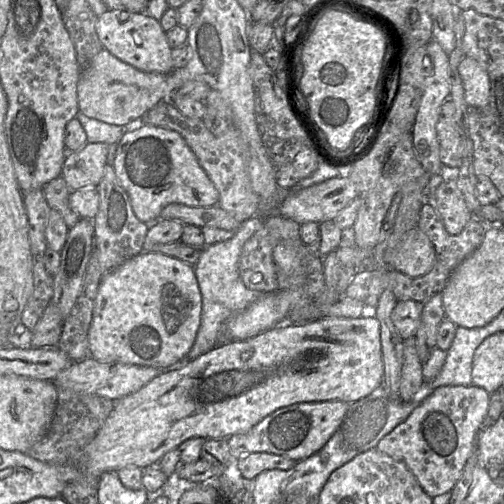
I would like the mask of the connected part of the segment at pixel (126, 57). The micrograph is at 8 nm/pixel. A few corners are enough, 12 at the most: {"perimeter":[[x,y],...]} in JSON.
{"perimeter":[[107,10],[96,22],[105,49],[144,72],[174,70],[159,21]]}

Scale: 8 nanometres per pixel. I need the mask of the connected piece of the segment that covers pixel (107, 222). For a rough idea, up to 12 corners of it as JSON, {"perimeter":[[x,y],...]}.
{"perimeter":[[113,166],[97,185],[94,249],[101,279],[143,252],[134,214]]}

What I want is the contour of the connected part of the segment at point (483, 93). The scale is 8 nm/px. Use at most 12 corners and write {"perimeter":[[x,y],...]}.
{"perimeter":[[465,57],[459,74],[470,108],[487,107],[490,79]]}

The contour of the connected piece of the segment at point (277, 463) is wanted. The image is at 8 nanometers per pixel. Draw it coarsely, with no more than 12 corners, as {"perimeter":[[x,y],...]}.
{"perimeter":[[251,453],[237,469],[253,481],[267,470],[289,470],[296,461],[270,453]]}

